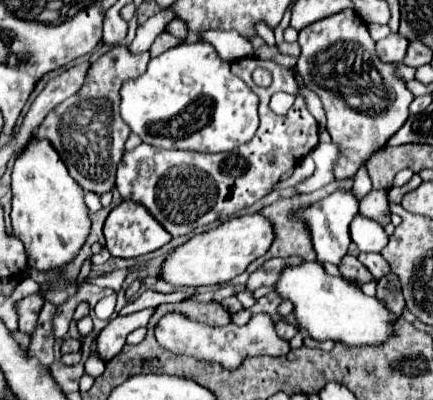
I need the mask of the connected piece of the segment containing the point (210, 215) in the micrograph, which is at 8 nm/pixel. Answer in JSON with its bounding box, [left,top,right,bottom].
[116,57,318,237]

